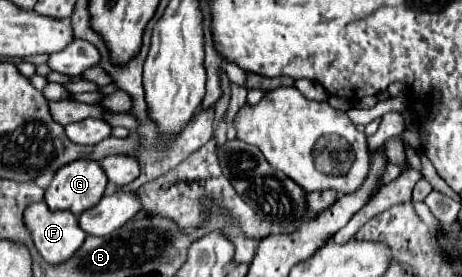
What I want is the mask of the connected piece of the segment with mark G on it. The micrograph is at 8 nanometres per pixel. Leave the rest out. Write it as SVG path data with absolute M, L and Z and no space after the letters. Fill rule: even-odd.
M85 159L61 167L45 191L47 207L51 211L71 211L79 217L85 209L97 205L107 187L107 177L99 167L97 161Z

